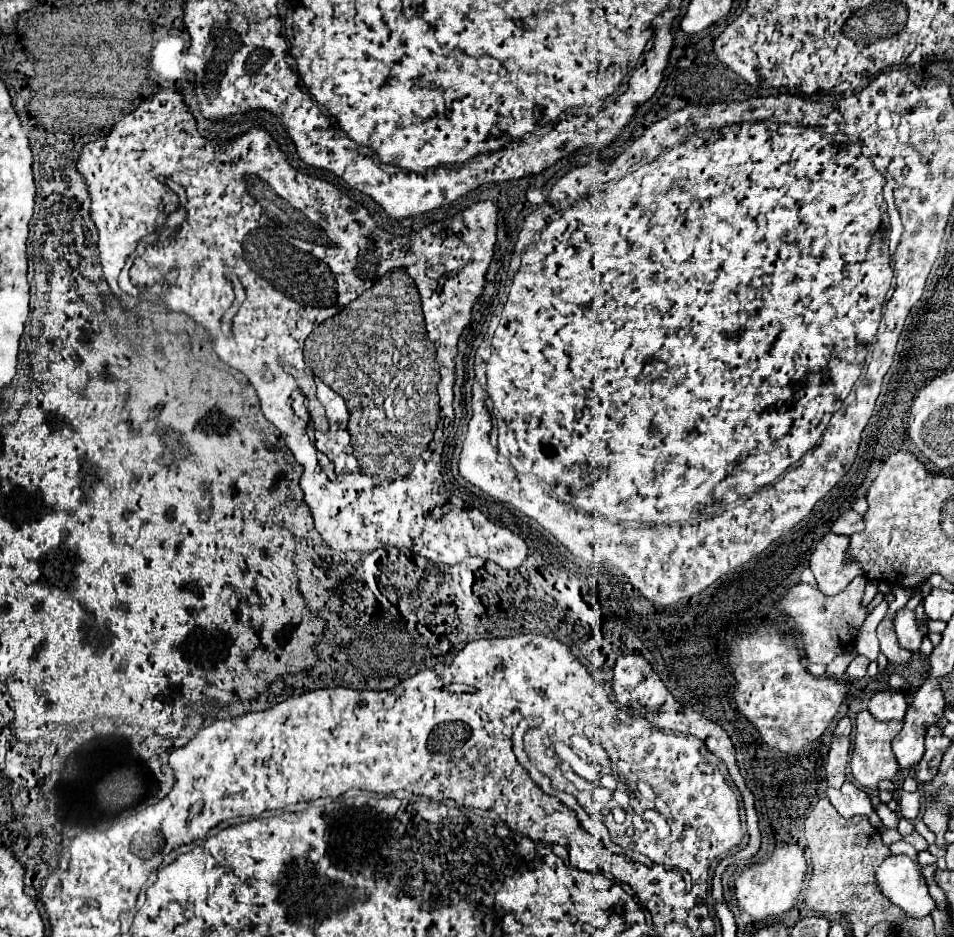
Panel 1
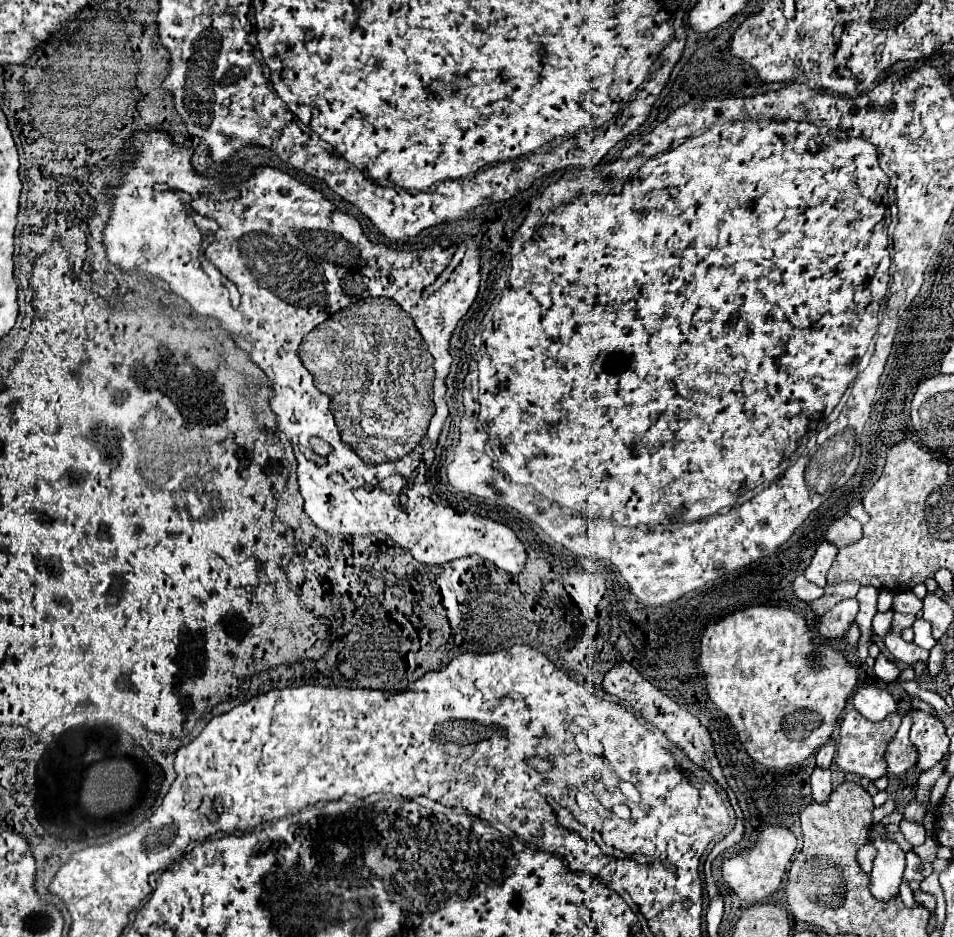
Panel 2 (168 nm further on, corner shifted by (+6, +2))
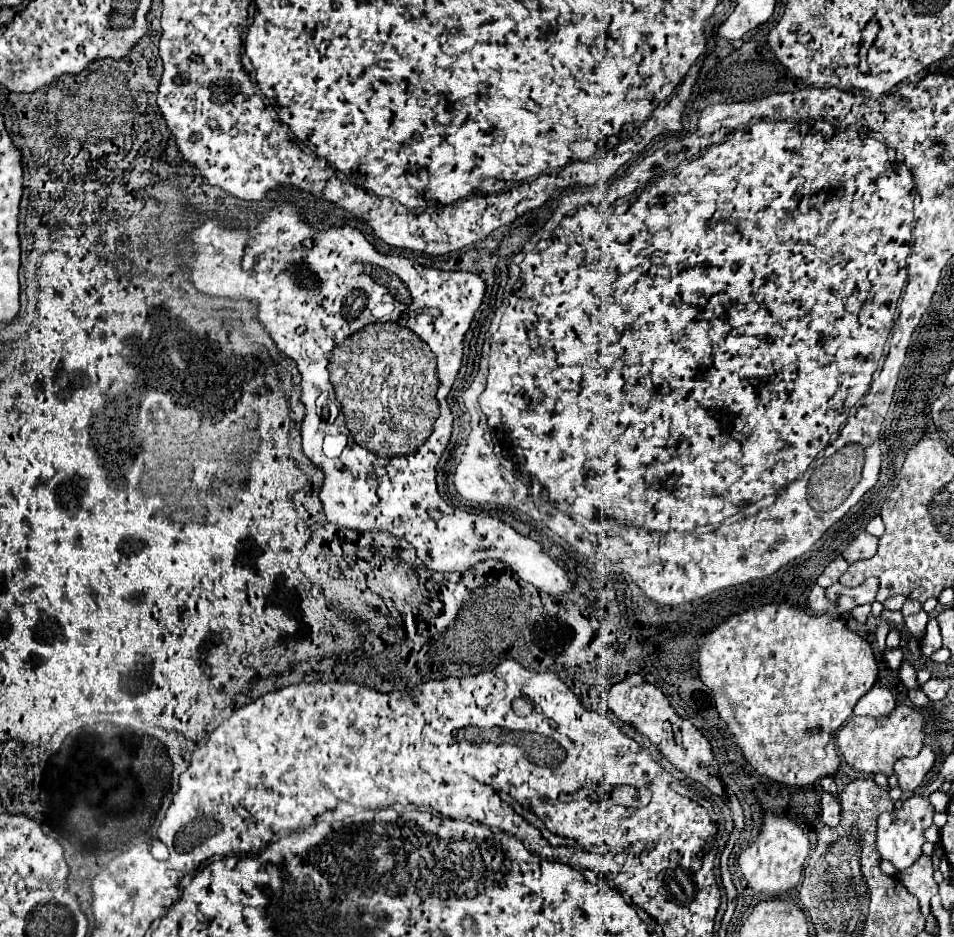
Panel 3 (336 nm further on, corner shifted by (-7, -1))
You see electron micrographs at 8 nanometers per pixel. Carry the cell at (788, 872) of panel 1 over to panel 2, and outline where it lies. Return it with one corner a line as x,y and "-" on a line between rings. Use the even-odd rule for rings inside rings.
763,826
755,844
743,852
739,852
737,856
731,856
723,862
723,878
729,884
729,888
745,902
749,904
757,904
757,902
765,902
771,894
777,892
791,856
795,854
797,848
797,838
789,828
783,826

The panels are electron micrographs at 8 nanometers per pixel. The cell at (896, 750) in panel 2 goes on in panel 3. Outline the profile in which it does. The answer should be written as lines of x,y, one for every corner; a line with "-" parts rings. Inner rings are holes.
924,745
922,751
912,759
898,759
894,765
894,775
900,781
900,789
916,791
924,783
930,769
934,767
934,761
936,761
936,753
928,745

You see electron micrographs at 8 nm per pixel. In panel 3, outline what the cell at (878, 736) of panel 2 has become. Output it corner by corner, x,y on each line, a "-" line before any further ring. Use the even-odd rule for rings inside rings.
898,705
894,715
888,719
872,719
872,717
852,717
838,733
836,745
842,751
846,763
858,773
882,773
886,777
892,775
892,767
902,757
916,757
924,745
924,721
926,715
908,705

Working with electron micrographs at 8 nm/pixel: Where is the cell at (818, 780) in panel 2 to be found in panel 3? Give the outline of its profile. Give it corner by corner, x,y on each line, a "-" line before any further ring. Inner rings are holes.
824,791
824,793
822,793
820,807
822,807
822,821
824,821
826,825
830,825
830,827
836,827
836,825
840,823
840,819
842,819
842,815
840,815
842,809
840,809
840,799
838,799
838,795
832,795
832,793

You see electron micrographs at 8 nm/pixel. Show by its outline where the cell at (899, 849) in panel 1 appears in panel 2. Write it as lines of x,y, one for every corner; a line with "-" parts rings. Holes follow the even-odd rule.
865,844
857,852
857,861
861,868
867,873
870,873
872,870
875,854
875,847
871,844

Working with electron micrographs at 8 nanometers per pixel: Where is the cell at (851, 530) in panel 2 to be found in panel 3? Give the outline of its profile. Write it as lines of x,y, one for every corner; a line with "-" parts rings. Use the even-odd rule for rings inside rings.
860,531
850,543
848,547
844,549
844,559
848,563
854,563
858,559
868,559
876,553
876,547
878,547
878,539
874,535
870,535
868,531

